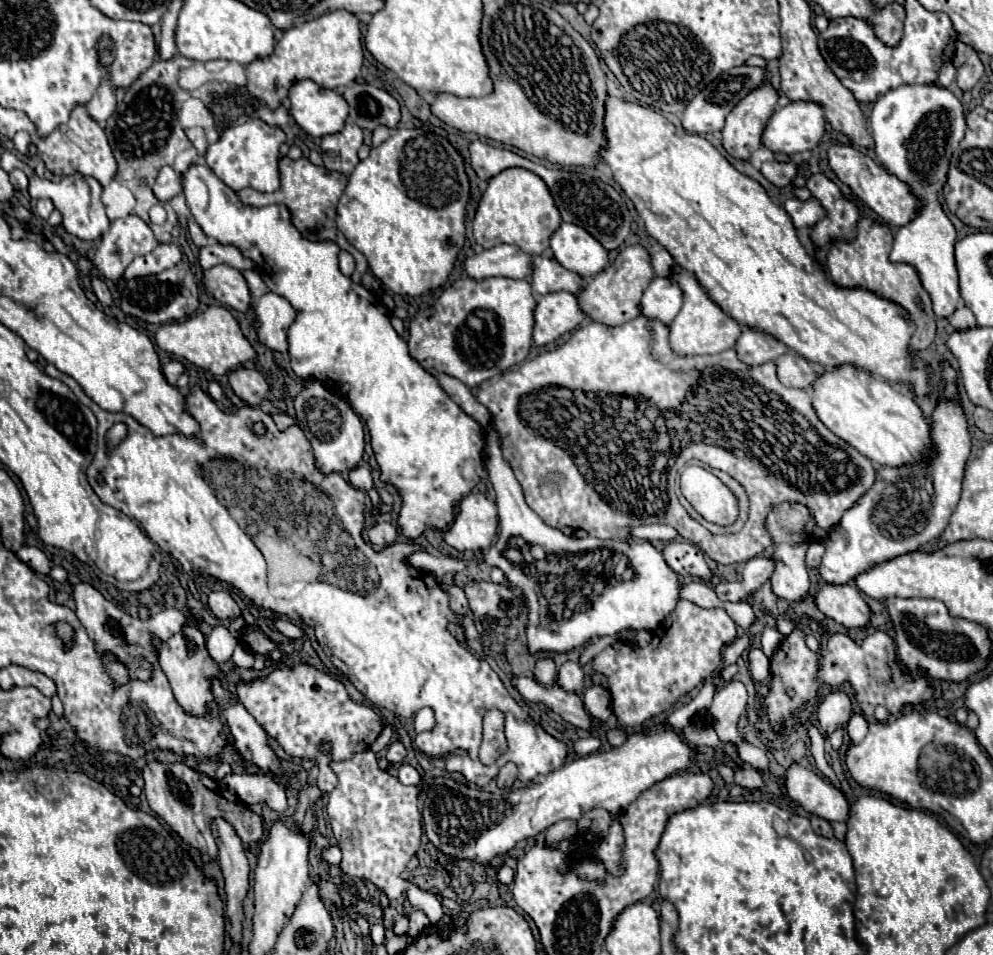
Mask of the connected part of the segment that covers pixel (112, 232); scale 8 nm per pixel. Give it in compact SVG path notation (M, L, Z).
M129 215L111 223L111 229L101 237L93 263L105 279L117 281L137 255L145 255L157 245L149 225L141 217Z

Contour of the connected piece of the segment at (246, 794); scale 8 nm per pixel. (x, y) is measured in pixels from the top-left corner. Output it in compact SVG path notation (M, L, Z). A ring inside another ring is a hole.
M229 773L225 779L221 779L221 783L227 785L227 789L247 805L265 801L277 813L287 811L285 787L279 785L279 781L275 781L275 777L267 773L259 773L259 775Z

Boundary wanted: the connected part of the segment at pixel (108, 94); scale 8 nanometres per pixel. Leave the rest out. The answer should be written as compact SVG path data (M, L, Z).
M103 81L95 97L87 103L87 113L97 123L103 123L111 117L113 111L115 111L115 91L111 89L111 85L107 85L107 81Z

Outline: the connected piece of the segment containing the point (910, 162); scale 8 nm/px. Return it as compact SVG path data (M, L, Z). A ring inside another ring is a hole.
M903 85L875 101L869 117L869 129L875 143L875 159L891 175L903 181L917 199L915 217L895 233L891 261L915 265L923 287L931 295L935 315L949 317L959 305L957 269L953 259L957 235L939 203L939 193L947 181L951 155L965 135L963 105L949 89L937 85Z

